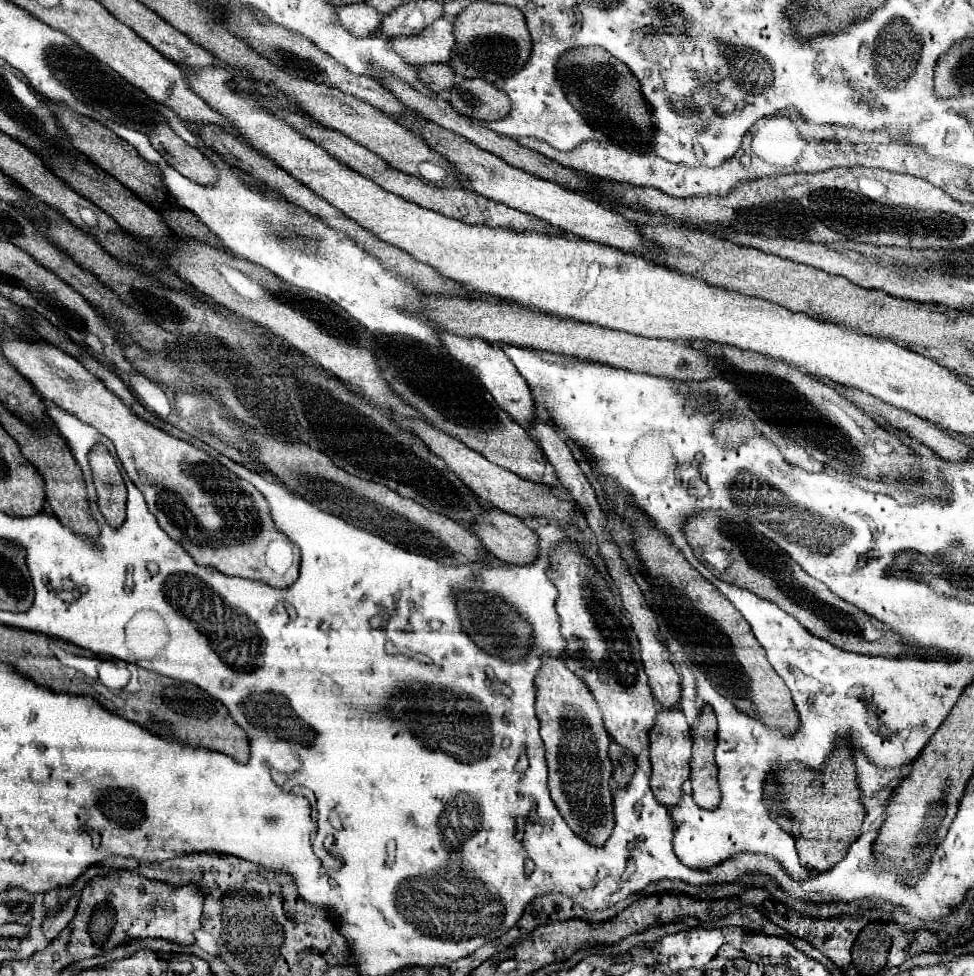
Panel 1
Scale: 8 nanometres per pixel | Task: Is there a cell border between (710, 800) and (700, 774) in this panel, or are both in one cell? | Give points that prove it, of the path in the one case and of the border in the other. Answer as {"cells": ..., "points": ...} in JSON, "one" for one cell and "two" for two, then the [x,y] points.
{"cells":"one","points":[[707,797]]}

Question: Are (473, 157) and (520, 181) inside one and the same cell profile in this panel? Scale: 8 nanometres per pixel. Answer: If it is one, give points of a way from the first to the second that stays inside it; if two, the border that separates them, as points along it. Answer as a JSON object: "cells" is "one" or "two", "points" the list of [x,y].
{"cells":"one","points":[[499,165]]}

